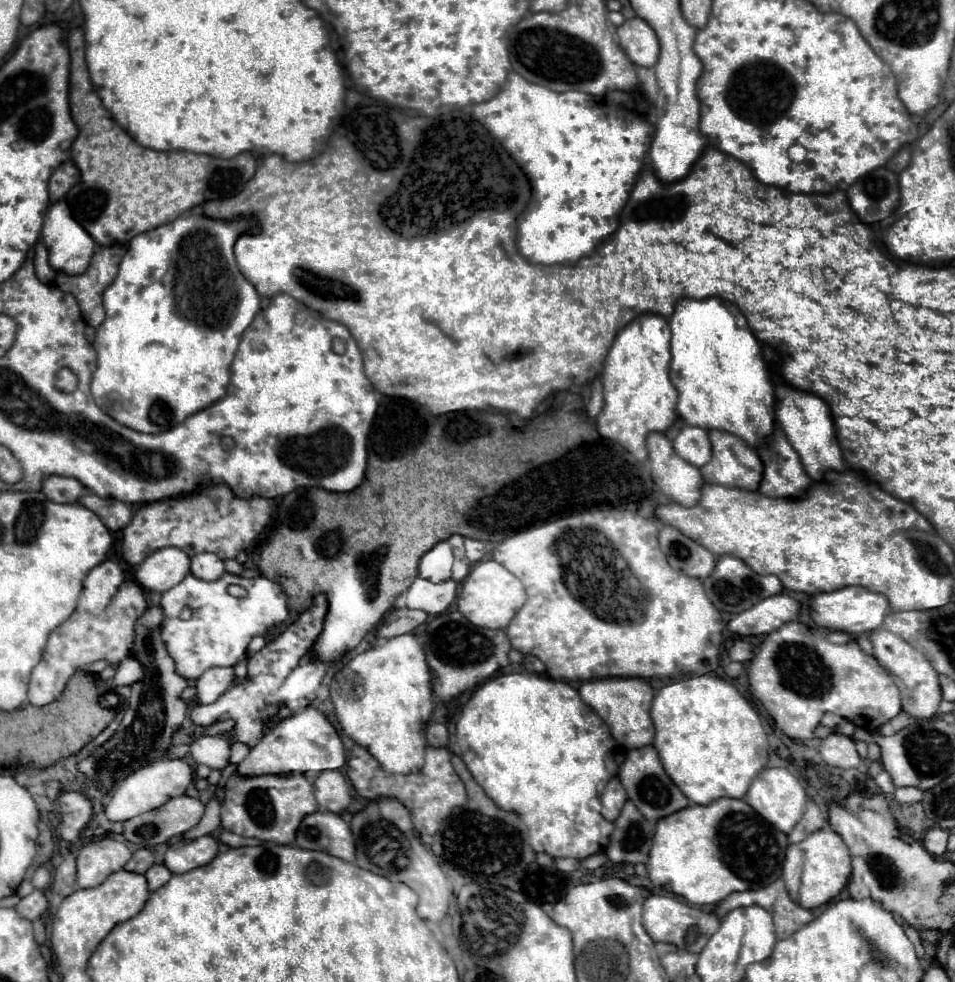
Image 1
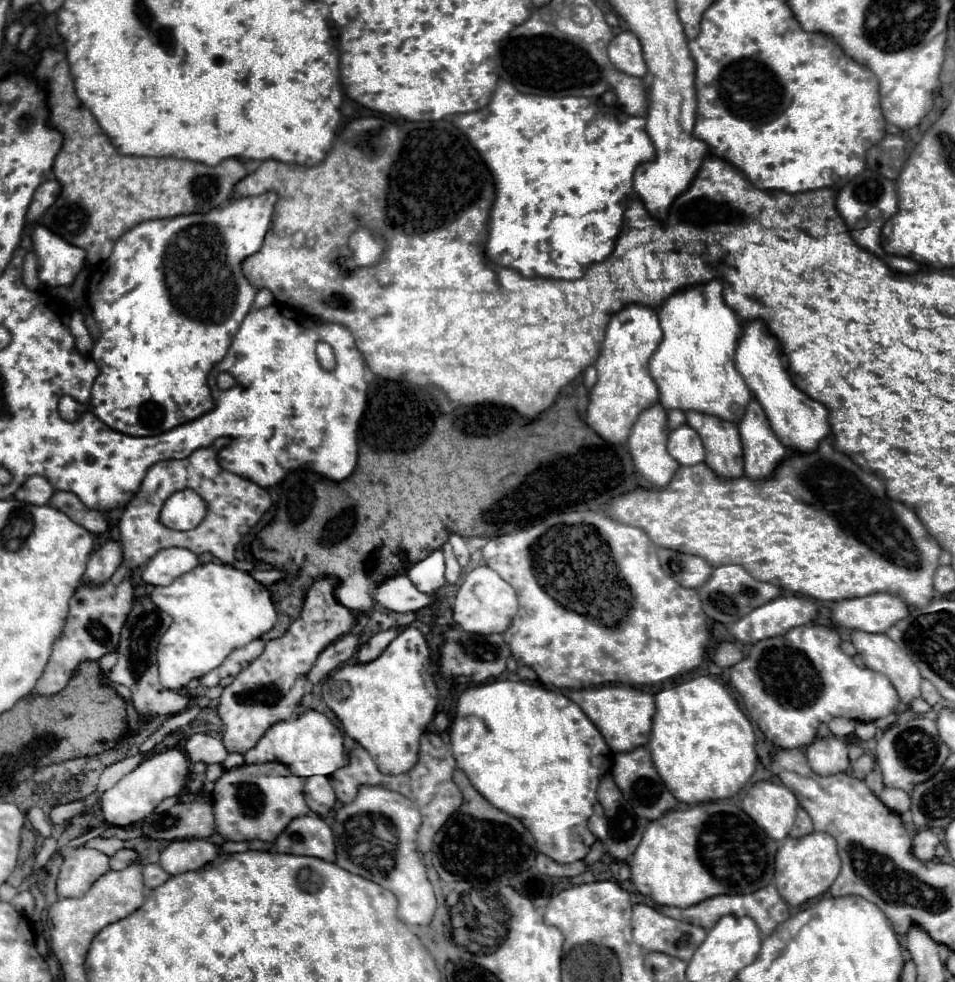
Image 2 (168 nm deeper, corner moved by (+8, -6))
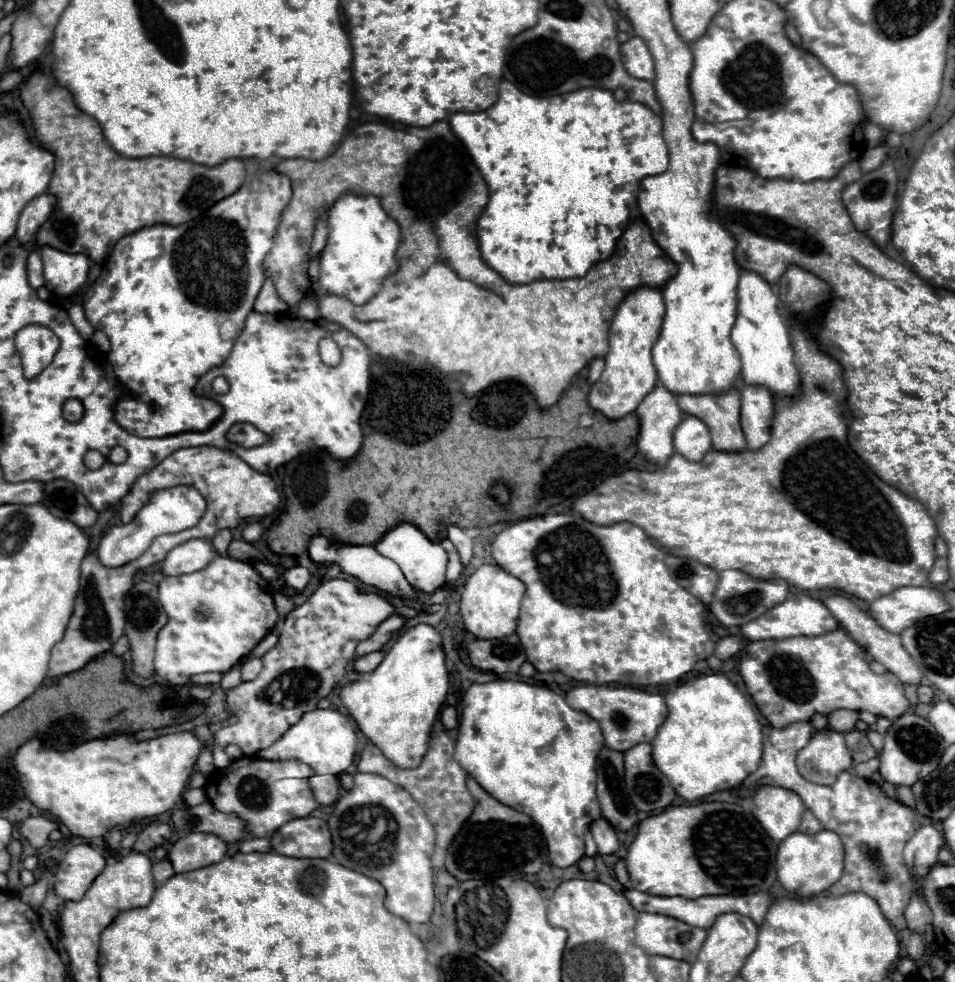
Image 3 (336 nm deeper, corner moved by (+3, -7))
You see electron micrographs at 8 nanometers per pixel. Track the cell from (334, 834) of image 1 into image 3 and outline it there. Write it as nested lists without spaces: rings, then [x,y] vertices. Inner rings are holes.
[[[314,816],[296,818],[270,838],[272,850],[294,858],[330,858],[332,840],[326,822]]]

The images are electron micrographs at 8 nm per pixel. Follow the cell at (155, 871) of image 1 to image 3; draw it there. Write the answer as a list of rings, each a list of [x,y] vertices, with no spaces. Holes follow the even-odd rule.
[[[160,860],[160,862],[154,864],[152,872],[154,872],[156,884],[162,884],[162,882],[166,882],[174,874],[174,868],[172,868],[172,864],[168,860]]]

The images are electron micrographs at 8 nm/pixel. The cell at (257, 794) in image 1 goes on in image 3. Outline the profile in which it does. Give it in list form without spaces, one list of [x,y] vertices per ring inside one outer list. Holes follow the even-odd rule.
[[[242,756],[228,768],[210,774],[204,790],[208,802],[216,810],[236,812],[246,820],[248,832],[270,838],[270,834],[274,834],[282,824],[294,818],[306,818],[318,806],[308,786],[310,776],[312,768],[300,760],[260,760],[254,756]]]

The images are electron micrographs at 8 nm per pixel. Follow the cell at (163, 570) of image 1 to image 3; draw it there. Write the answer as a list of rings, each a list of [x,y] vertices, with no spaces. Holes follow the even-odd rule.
[[[202,538],[188,540],[168,552],[168,556],[162,562],[162,572],[166,576],[196,572],[196,570],[202,570],[206,564],[210,564],[216,556],[218,552],[214,550],[210,540],[202,540]]]

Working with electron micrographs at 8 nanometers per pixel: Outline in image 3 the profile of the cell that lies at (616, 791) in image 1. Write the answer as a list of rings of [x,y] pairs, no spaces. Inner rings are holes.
[[[604,818],[594,820],[590,824],[590,830],[592,830],[592,836],[596,840],[596,846],[598,846],[598,854],[600,856],[614,854],[618,850],[620,842],[618,842],[618,836],[616,836],[616,830],[610,826],[608,820],[604,820]]]

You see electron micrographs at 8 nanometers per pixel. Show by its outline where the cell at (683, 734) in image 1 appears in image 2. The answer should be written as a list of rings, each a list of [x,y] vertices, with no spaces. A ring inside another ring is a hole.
[[[697,677],[697,679],[685,681],[677,687],[657,693],[655,709],[657,711],[653,715],[653,729],[651,729],[651,739],[647,747],[653,755],[657,773],[661,775],[665,787],[673,791],[677,801],[687,805],[697,805],[707,801],[729,799],[745,787],[745,783],[751,779],[759,763],[759,757],[755,751],[755,733],[747,715],[739,709],[735,699],[721,683],[717,683],[713,677]]]

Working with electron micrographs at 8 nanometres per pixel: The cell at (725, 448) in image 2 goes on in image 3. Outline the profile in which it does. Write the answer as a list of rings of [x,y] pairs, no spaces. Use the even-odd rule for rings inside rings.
[[[730,388],[724,394],[680,394],[678,396],[678,406],[682,408],[682,412],[690,414],[690,416],[698,416],[712,434],[712,448],[718,450],[728,450],[728,452],[738,452],[746,448],[746,440],[742,436],[742,428],[740,428],[740,420],[738,420],[738,390]]]

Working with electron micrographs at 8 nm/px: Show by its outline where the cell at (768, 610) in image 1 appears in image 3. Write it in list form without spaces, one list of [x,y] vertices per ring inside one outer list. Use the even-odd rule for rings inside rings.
[[[794,594],[782,604],[770,608],[770,612],[764,612],[758,620],[752,620],[750,624],[744,624],[740,632],[748,640],[782,640],[792,636],[820,636],[838,630],[840,624],[834,620],[830,610],[816,598],[810,598],[808,594]]]

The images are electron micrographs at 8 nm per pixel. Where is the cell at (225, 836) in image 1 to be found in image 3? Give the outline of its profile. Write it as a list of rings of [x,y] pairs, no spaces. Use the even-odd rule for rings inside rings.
[[[246,838],[240,842],[240,852],[268,852],[270,840],[268,838]]]

